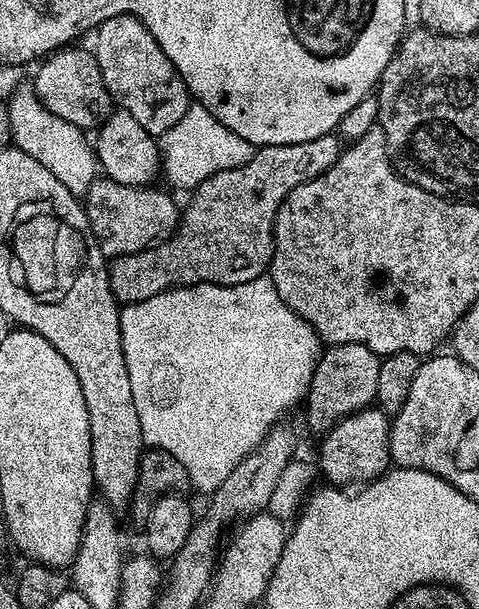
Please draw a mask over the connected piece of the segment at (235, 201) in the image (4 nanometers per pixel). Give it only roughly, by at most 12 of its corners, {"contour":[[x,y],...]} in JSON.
{"contour":[[340,138],[264,145],[110,262],[115,300],[264,276],[275,216]]}

